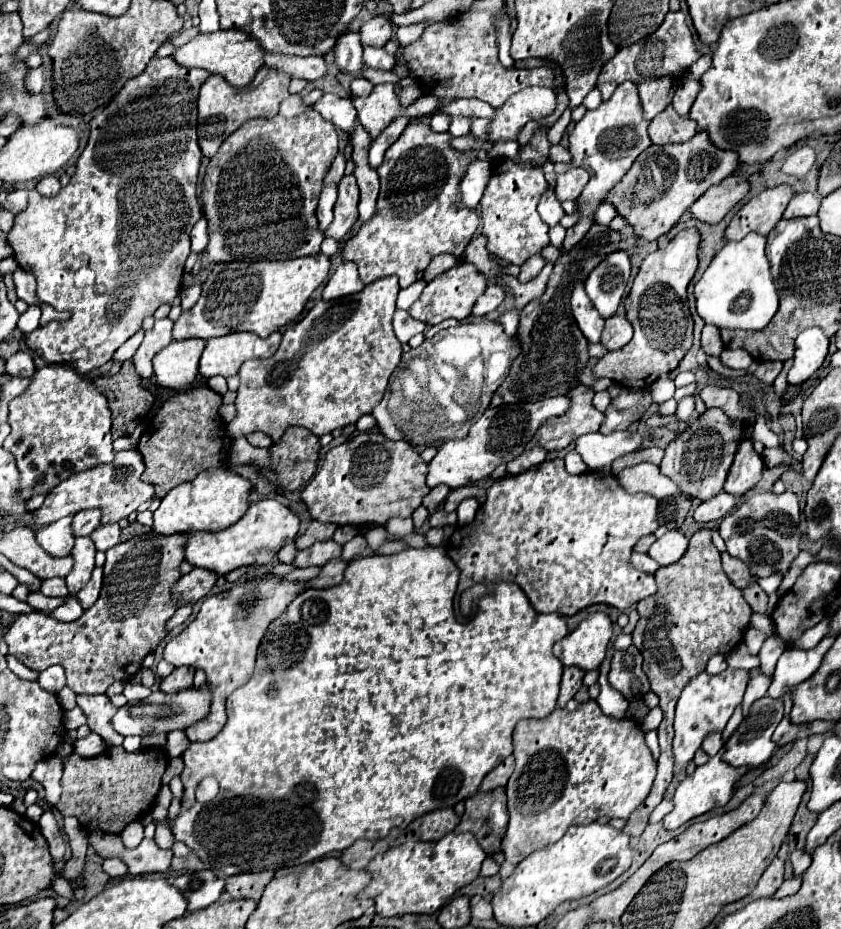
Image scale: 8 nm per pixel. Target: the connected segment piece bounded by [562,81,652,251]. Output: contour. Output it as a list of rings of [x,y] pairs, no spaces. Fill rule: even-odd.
[[[630,81],[620,83],[608,101],[604,101],[598,109],[586,111],[582,121],[576,123],[574,131],[570,133],[570,155],[572,155],[572,163],[576,167],[582,167],[584,171],[590,173],[590,181],[580,195],[580,199],[584,201],[578,207],[578,211],[582,213],[582,219],[574,227],[568,229],[566,239],[562,243],[564,251],[572,251],[580,243],[580,239],[592,227],[592,213],[594,213],[596,205],[602,203],[602,197],[608,193],[610,185],[614,185],[614,181],[620,181],[626,175],[626,171],[630,169],[630,165],[634,163],[634,159],[652,145],[652,141],[648,137],[648,125],[650,125],[650,121],[644,119],[644,115],[642,115],[642,103],[638,97],[638,89]]]

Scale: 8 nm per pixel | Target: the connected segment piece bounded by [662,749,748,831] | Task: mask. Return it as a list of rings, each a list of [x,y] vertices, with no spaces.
[[[720,749],[720,753],[716,757],[712,757],[708,763],[696,767],[696,771],[692,775],[688,775],[676,789],[676,795],[674,795],[674,811],[670,811],[666,817],[664,817],[664,827],[666,831],[674,831],[678,829],[680,825],[684,825],[686,821],[698,817],[698,815],[704,815],[716,807],[724,807],[732,795],[734,795],[734,785],[736,781],[748,771],[748,767],[730,767],[726,761],[722,761],[722,755],[724,755],[724,749]]]

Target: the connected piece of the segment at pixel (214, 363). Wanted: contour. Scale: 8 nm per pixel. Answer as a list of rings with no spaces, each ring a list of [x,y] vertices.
[[[230,333],[206,341],[206,349],[200,359],[200,373],[210,379],[214,375],[230,377],[238,375],[240,365],[254,357],[272,357],[280,345],[280,333],[272,333],[262,339],[254,333]]]

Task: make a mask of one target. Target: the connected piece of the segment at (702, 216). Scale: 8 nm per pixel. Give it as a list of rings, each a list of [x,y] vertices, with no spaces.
[[[730,175],[726,177],[722,183],[710,187],[692,207],[692,215],[696,219],[700,219],[702,223],[708,225],[716,225],[724,219],[724,215],[746,197],[746,193],[750,191],[750,183],[748,179],[740,177],[740,175]]]

